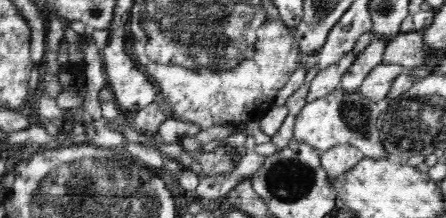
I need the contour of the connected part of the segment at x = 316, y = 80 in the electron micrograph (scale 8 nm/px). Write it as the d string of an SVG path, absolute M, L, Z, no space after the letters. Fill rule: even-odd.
M352 51L347 53L348 54L344 55L335 65L320 70L316 74L310 82L311 85L306 97L306 102L313 102L315 98L323 98L323 96L327 96L327 94L331 94L335 89L340 88L343 74L347 72L347 69L349 69L356 60L356 56Z

